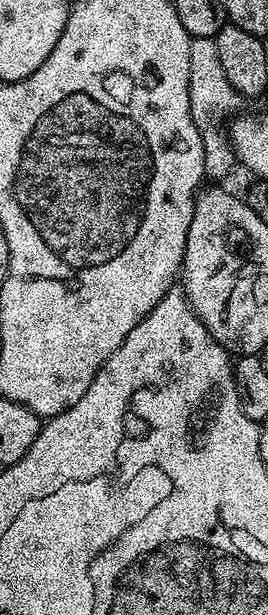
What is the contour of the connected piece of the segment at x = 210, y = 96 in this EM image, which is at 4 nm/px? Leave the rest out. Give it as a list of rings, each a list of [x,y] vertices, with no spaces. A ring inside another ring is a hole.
[[[197,36],[190,46],[190,102],[192,103],[192,118],[204,138],[204,174],[205,177],[220,182],[224,175],[231,170],[234,165],[234,153],[226,139],[223,131],[216,132],[216,120],[224,116],[224,112],[231,113],[232,107],[236,104],[238,93],[232,84],[224,76],[222,62],[218,62],[218,50],[216,49],[215,39],[206,36]]]

